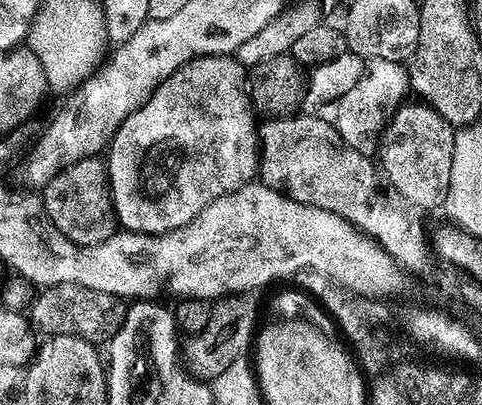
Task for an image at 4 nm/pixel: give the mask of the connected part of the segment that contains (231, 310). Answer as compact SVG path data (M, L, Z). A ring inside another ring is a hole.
M249 294L222 296L210 307L207 326L204 330L186 339L189 341L183 344L183 368L194 380L213 381L227 369L231 362L235 361L235 358L246 355L250 351L251 341L258 327L257 304L252 300L253 298Z

